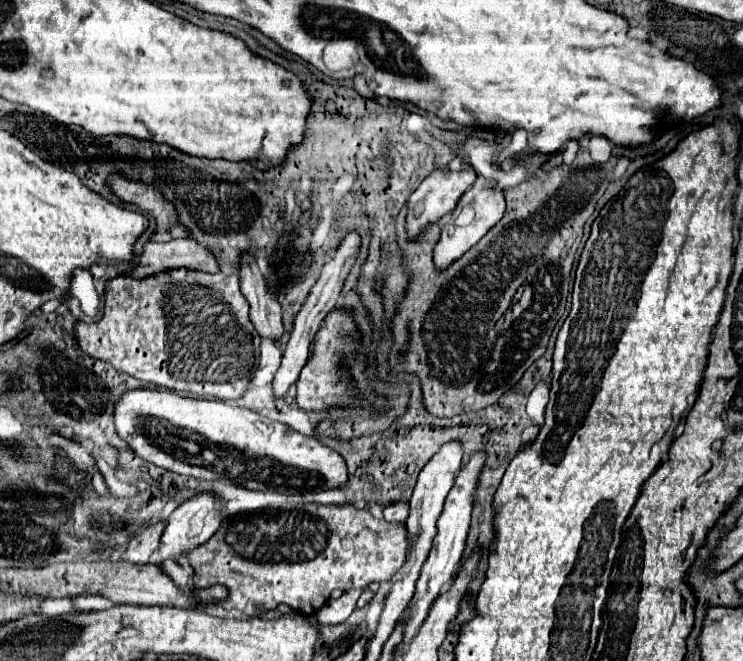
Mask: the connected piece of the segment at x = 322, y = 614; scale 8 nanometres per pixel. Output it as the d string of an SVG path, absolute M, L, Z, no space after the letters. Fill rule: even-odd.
M372 583L363 589L350 589L349 591L344 591L339 599L330 599L316 612L318 624L333 625L345 621L354 611L360 595L365 590L371 590L373 593L376 593L379 587L379 583Z

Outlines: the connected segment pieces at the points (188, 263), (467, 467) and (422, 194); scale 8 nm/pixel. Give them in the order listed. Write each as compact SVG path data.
M173 239L169 243L147 243L139 263L121 275L139 279L169 267L189 267L205 273L219 273L219 263L205 245L193 239Z
M477 451L475 455L471 455L463 465L461 469L457 471L455 475L455 483L445 499L445 507L439 515L439 521L437 521L437 535L433 537L433 545L431 545L431 551L427 555L427 561L421 569L421 575L419 575L419 581L417 581L417 589L415 589L415 595L413 595L413 601L411 601L411 623L407 623L407 639L403 641L403 645L407 645L411 641L411 637L415 635L415 631L419 629L419 625L423 623L423 619L427 617L427 611L431 607L431 603L435 601L435 595L439 595L439 591L445 589L445 585L449 583L451 575L455 573L461 557L463 557L463 551L465 551L465 541L467 541L467 535L469 535L469 525L471 525L471 513L473 513L473 503L475 503L475 493L477 493L477 487L479 487L479 477L485 469L485 461L487 461L487 453L485 451Z
M471 165L461 171L451 171L451 169L443 167L443 169L435 169L431 175L427 175L425 181L417 187L417 191L407 201L407 205L409 205L409 213L407 213L409 235L415 237L423 227L427 227L429 223L437 223L443 215L447 215L457 205L459 197L471 187L475 177L477 177L477 173Z

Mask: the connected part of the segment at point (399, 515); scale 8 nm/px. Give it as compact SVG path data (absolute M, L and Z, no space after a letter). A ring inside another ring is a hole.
M407 501L389 503L387 507L383 507L383 517L387 522L405 523L407 515L409 515L409 503Z

